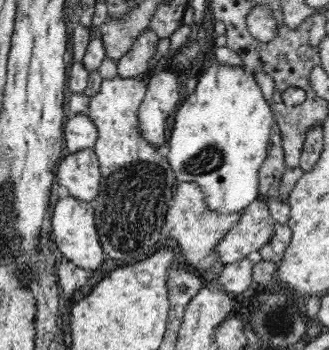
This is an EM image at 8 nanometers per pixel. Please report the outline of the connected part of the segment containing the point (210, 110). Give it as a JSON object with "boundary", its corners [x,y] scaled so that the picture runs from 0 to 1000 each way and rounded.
{"boundary":[[[663,177],[635,189],[635,197],[602,220],[593,257],[541,300],[541,314],[532,326],[532,354],[526,354],[526,377],[520,377],[520,394],[514,394],[514,434],[508,434],[505,457],[529,491],[529,506],[538,520],[590,520],[602,526],[623,551],[632,591],[647,606],[663,606],[666,611],[714,611],[714,606],[736,606],[763,577],[787,569],[787,480],[793,480],[793,469],[805,463],[824,386],[824,360],[830,360],[839,343],[833,340],[824,300],[812,297],[766,209],[769,206],[748,189],[736,194],[696,191],[690,186],[669,186]]]}

